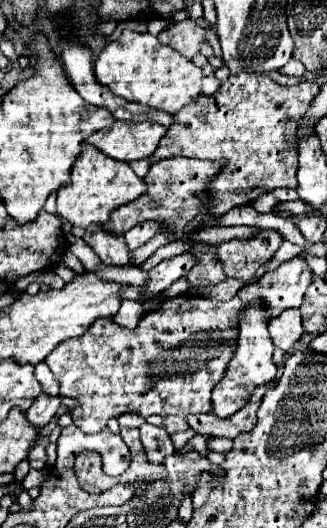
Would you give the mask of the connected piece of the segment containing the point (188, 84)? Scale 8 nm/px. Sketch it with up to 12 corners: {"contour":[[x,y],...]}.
{"contour":[[125,29],[95,61],[115,95],[177,113],[201,69]]}

